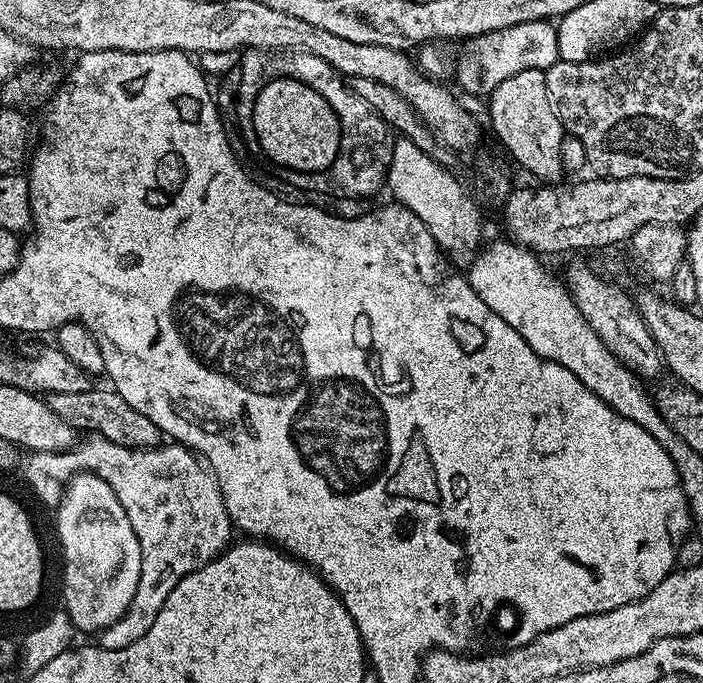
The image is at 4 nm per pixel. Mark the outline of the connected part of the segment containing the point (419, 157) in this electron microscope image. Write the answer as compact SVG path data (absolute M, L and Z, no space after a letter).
M403 138L397 139L392 145L392 161L386 181L387 191L392 191L391 199L409 208L418 218L422 218L422 226L430 230L434 242L440 247L440 251L453 265L471 265L481 251L480 244L480 212L476 209L476 204L464 193L464 188L451 176L453 174L447 167L439 164L418 148L414 142Z

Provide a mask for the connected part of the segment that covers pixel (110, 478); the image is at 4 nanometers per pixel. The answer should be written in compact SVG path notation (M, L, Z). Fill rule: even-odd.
M88 438L77 443L76 447L65 452L34 452L23 461L24 480L32 487L32 492L48 507L55 509L60 503L61 495L73 476L89 472L110 486L114 495L126 510L126 515L137 535L141 547L141 577L138 578L137 589L129 608L113 625L106 626L98 633L99 647L106 650L122 650L133 642L138 642L150 626L154 626L154 618L158 618L158 610L162 610L162 602L170 598L170 590L186 578L186 574L194 574L202 566L206 566L214 558L218 558L225 548L233 543L234 525L228 517L224 499L220 493L220 483L211 471L202 463L190 448L175 442L161 443L159 448L127 448L118 446L109 440Z

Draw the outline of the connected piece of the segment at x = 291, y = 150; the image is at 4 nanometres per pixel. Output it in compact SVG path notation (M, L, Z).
M275 80L258 94L251 130L256 131L260 148L284 170L293 172L322 172L328 168L338 154L340 145L340 123L334 110L310 86L301 80Z

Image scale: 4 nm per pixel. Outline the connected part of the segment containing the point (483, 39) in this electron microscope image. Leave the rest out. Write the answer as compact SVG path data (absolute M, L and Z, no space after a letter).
M547 20L522 22L518 26L506 26L506 30L494 30L490 34L482 34L467 41L464 48L454 60L454 80L460 83L464 92L472 96L487 97L506 78L514 78L514 74L522 74L522 70L538 70L544 72L560 59L558 54L558 38L556 24Z

